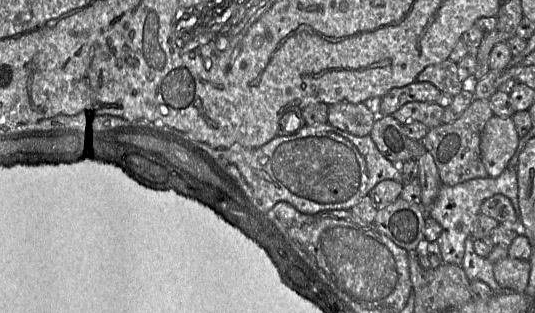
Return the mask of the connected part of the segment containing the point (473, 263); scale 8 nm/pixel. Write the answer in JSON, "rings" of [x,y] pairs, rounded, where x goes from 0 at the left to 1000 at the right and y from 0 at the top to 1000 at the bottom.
{"rings":[[[877,757],[869,770],[869,805],[864,856],[877,898],[897,895],[908,904],[925,939],[940,933],[940,920],[925,891],[921,843],[908,824],[890,812],[886,799],[886,764]]]}

